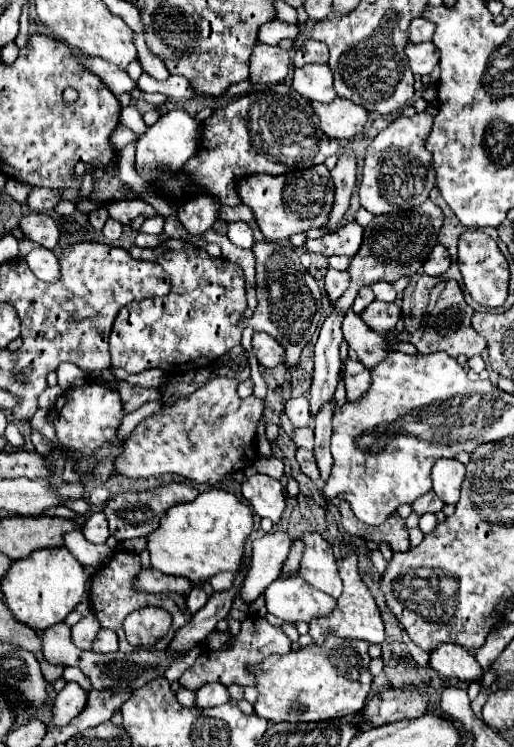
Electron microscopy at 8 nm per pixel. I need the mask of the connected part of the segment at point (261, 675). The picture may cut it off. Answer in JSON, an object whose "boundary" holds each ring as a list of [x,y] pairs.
{"boundary":[[[329,635],[325,643],[311,643],[287,655],[271,655],[255,667],[259,697],[255,713],[271,723],[327,721],[361,713],[371,691],[369,643]]]}

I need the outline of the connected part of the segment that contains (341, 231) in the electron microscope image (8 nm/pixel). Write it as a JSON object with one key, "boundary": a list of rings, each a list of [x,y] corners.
{"boundary":[[[353,221],[339,227],[333,233],[323,235],[321,239],[306,239],[304,247],[309,252],[321,253],[325,257],[331,257],[331,255],[351,257],[359,251],[361,241],[363,241],[363,227]]]}

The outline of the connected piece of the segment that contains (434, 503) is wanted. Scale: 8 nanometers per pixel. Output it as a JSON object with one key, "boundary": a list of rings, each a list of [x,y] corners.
{"boundary":[[[429,491],[429,493],[421,495],[417,501],[413,501],[411,509],[417,515],[425,515],[425,513],[439,513],[443,509],[443,505],[445,503],[435,495],[435,491]]]}

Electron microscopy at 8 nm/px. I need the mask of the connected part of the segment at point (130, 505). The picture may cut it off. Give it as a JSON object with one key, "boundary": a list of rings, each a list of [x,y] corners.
{"boundary":[[[167,483],[167,485],[161,485],[161,487],[149,489],[149,491],[129,491],[129,493],[123,493],[117,499],[107,501],[103,513],[107,515],[111,535],[117,541],[125,541],[125,539],[133,539],[133,537],[147,537],[147,535],[151,535],[159,527],[159,519],[161,519],[161,515],[169,507],[193,501],[197,495],[199,495],[199,491],[195,487],[191,487],[191,485]]]}

